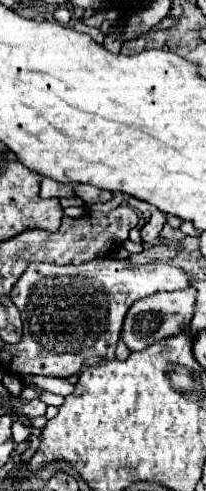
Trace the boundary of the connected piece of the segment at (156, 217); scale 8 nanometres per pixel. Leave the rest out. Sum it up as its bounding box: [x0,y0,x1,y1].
[141,210,165,242]

